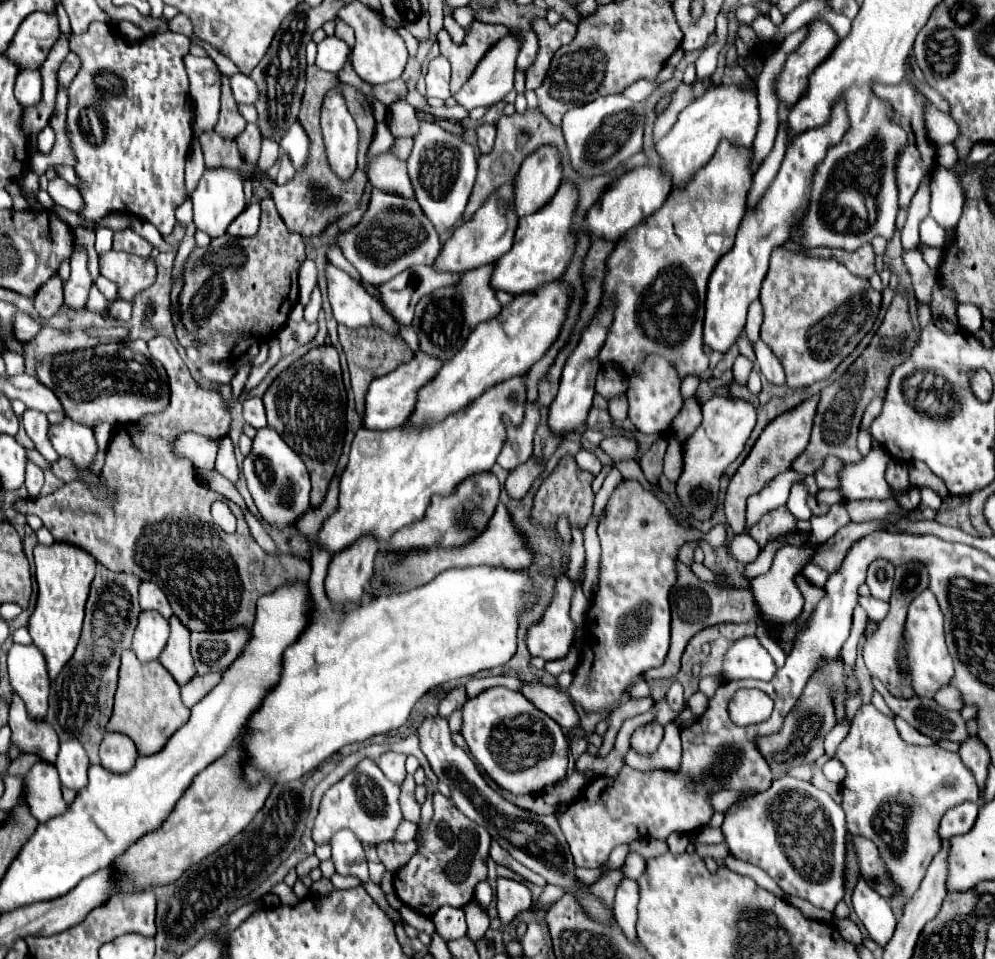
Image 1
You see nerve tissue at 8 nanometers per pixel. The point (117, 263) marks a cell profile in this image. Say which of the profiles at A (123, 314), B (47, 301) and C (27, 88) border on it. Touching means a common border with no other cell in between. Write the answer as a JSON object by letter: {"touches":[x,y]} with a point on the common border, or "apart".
{"A":{"touches":[125,298]},"B":"apart","C":"apart"}

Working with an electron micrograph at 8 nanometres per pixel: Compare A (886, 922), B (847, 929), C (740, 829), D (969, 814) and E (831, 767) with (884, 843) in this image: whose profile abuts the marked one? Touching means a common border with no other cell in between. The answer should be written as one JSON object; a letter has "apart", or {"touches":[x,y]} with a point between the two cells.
{"A":{"touches":[892,910]},"B":"apart","C":{"touches":[845,818]},"D":{"touches":[948,810]},"E":{"touches":[843,766]}}

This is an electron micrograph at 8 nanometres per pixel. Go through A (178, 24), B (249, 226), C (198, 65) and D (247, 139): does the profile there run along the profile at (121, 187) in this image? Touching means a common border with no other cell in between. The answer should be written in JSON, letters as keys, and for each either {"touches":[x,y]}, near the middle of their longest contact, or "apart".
{"A":{"touches":[179,32]},"B":"apart","C":{"touches":[188,91]},"D":"apart"}

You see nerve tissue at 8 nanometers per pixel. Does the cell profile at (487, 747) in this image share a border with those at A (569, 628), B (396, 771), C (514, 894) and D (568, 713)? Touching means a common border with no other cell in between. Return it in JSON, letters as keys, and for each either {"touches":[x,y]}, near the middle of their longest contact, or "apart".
{"A":"apart","B":"apart","C":"apart","D":{"touches":[540,710]}}

